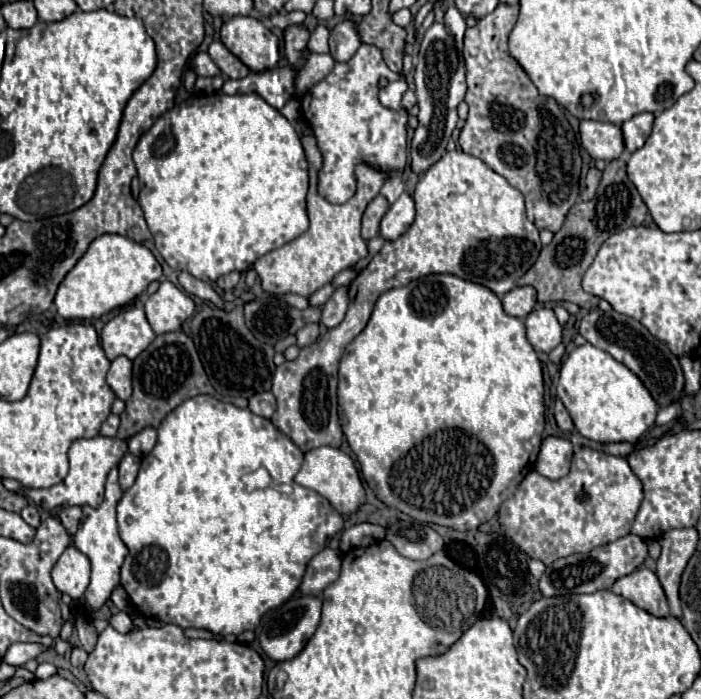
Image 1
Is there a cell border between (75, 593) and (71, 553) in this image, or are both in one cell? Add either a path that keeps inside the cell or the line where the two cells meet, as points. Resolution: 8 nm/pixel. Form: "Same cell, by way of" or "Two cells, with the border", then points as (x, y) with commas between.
Same cell, by way of (77, 592), (82, 586)

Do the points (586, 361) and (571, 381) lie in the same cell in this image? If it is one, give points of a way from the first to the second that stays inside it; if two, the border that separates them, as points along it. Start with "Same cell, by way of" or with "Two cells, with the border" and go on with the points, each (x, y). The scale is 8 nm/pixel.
Same cell, by way of (573, 388)

